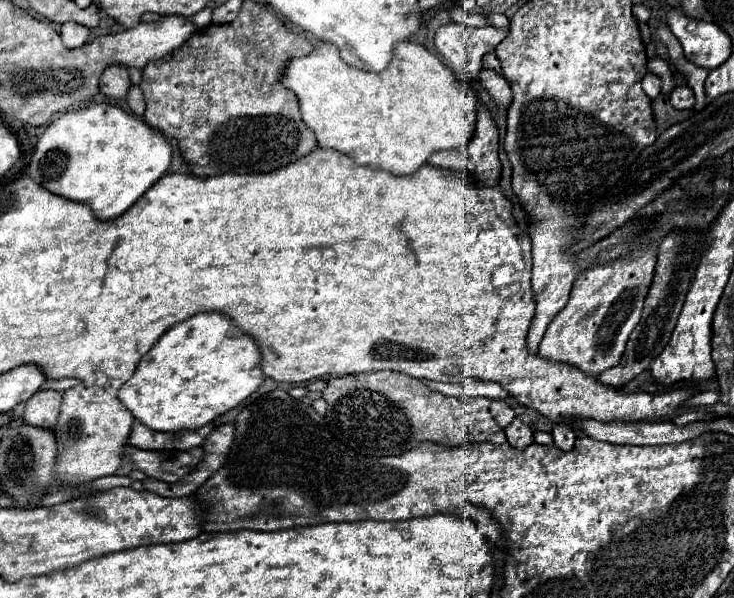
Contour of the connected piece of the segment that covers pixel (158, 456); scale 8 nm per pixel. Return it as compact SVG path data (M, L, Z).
M201 447L189 449L189 451L133 449L131 459L137 465L137 469L143 471L147 477L153 477L153 479L159 479L165 483L175 483L199 465L201 455L203 455Z

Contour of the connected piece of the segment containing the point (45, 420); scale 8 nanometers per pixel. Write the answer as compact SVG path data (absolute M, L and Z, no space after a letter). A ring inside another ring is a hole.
M39 391L27 401L23 421L27 425L45 427L45 429L53 431L55 425L57 425L59 407L61 407L61 393L57 393L57 391Z

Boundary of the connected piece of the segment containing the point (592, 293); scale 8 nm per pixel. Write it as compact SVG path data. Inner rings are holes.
M649 245L635 251L633 257L595 265L579 273L569 303L553 319L541 341L539 355L549 361L569 363L593 377L611 365L619 365L625 343L641 319L641 309L653 281L655 263L657 245Z

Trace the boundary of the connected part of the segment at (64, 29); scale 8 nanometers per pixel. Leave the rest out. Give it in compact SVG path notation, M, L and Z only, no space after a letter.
M65 23L61 25L61 37L69 49L77 49L89 41L89 29L79 23Z

